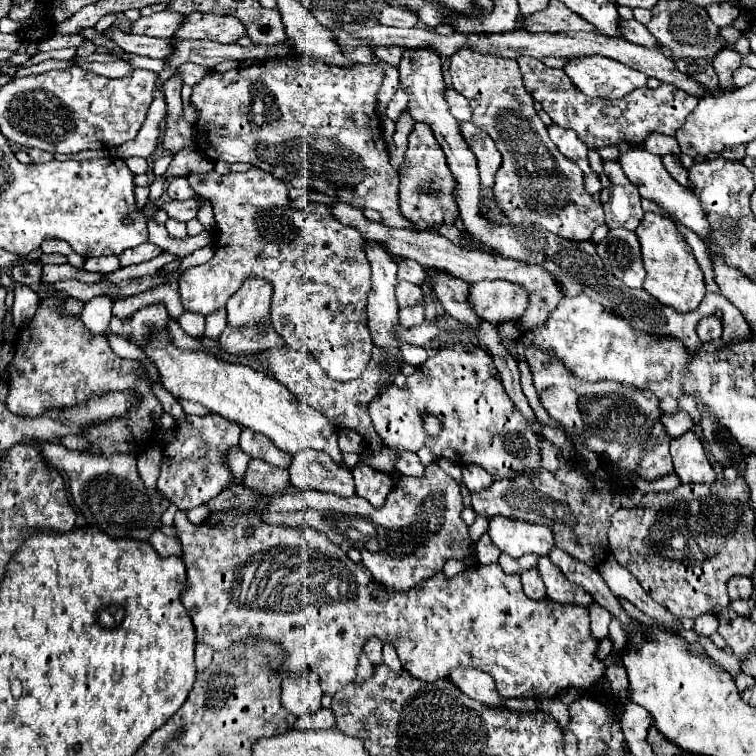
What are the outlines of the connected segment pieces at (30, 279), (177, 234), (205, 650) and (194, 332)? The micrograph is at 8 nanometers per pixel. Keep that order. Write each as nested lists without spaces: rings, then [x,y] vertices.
[[[25,264],[25,266],[17,266],[15,268],[15,282],[23,284],[23,286],[33,286],[41,280],[41,264]]]
[[[169,218],[169,220],[165,222],[165,228],[167,228],[167,232],[169,232],[173,238],[185,238],[185,236],[187,236],[185,222],[179,222],[179,220]]]
[[[197,642],[197,650],[195,650],[195,662],[197,662],[197,668],[203,670],[205,666],[211,664],[211,656],[213,656],[213,650],[201,642]]]
[[[185,312],[181,318],[179,318],[179,324],[181,328],[191,334],[193,338],[201,338],[203,336],[203,330],[205,330],[205,318],[201,314],[195,314],[195,312]]]

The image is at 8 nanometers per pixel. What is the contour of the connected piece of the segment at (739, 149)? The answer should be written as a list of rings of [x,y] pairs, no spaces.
[[[740,144],[733,147],[728,147],[722,151],[721,155],[727,160],[742,160],[746,156],[746,146]]]

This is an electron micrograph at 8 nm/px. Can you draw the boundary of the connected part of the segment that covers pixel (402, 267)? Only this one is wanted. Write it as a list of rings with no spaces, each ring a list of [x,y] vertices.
[[[399,258],[397,266],[399,266],[399,272],[397,272],[399,280],[407,280],[407,282],[413,282],[413,284],[423,284],[425,268],[419,262],[413,262],[411,258]]]

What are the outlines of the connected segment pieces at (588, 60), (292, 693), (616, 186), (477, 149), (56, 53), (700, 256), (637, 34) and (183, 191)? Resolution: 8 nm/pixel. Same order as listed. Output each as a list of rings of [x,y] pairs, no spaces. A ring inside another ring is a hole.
[[[599,54],[571,58],[563,70],[583,94],[605,100],[621,98],[647,84],[643,72]]]
[[[303,670],[299,676],[285,678],[281,704],[285,706],[287,712],[303,716],[317,712],[321,708],[321,696],[323,692],[317,674],[313,674],[311,670]]]
[[[605,160],[605,172],[611,178],[611,198],[603,204],[605,210],[605,226],[609,230],[615,228],[627,228],[635,230],[641,222],[643,208],[641,208],[641,196],[637,194],[637,188],[625,178],[625,172],[617,162]]]
[[[471,122],[461,124],[461,132],[469,140],[477,164],[479,164],[479,174],[481,174],[481,186],[491,188],[495,182],[495,172],[501,166],[501,152],[495,148],[495,142],[485,134],[485,130],[473,126]]]
[[[65,48],[60,50],[53,50],[49,52],[39,52],[33,56],[33,60],[31,62],[27,62],[25,66],[31,66],[31,64],[35,64],[35,62],[41,62],[41,60],[69,60],[73,58],[76,54],[76,48]]]
[[[677,226],[677,228],[679,228],[679,232],[685,236],[687,244],[693,248],[693,252],[695,252],[695,256],[697,256],[697,262],[699,262],[703,274],[705,274],[707,292],[719,292],[719,288],[717,288],[715,280],[713,280],[713,270],[711,270],[711,262],[709,262],[709,256],[707,256],[707,248],[705,248],[705,244],[703,244],[703,242],[701,242],[691,230],[687,230],[687,228],[683,228],[683,226]]]
[[[635,18],[621,20],[621,38],[629,40],[633,44],[641,44],[649,50],[659,50],[653,34],[649,34],[649,30],[643,24],[639,24]]]
[[[179,176],[179,178],[173,178],[167,186],[167,194],[171,200],[189,200],[195,196],[195,190],[189,186],[187,178],[185,176]]]

